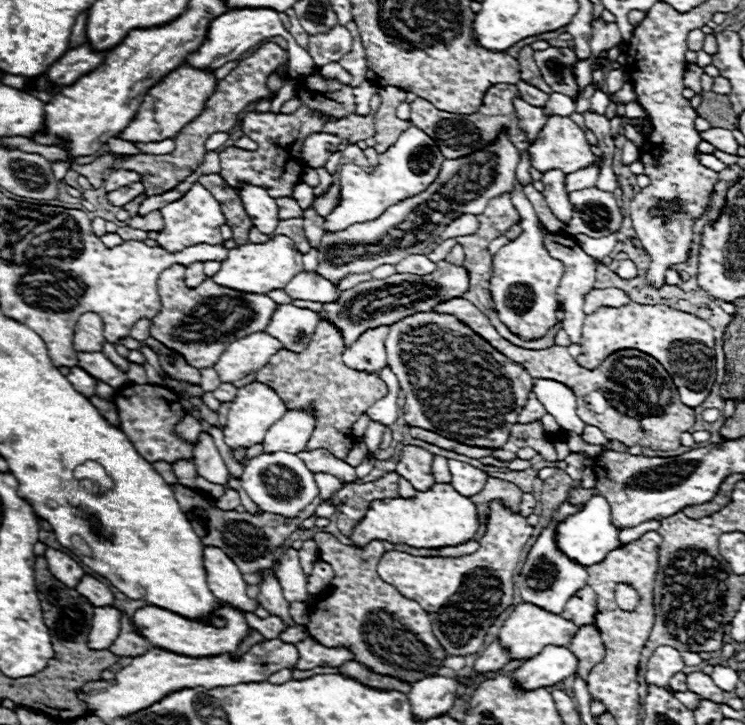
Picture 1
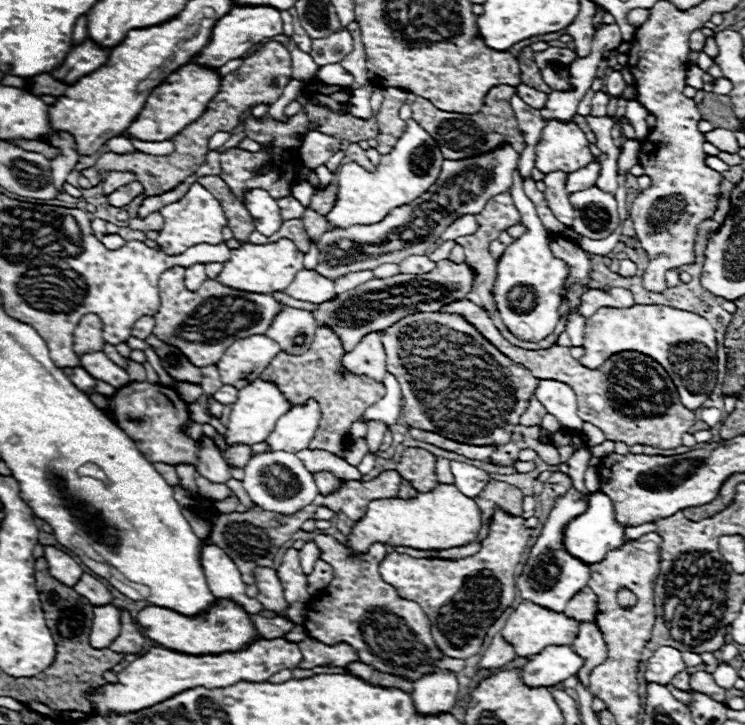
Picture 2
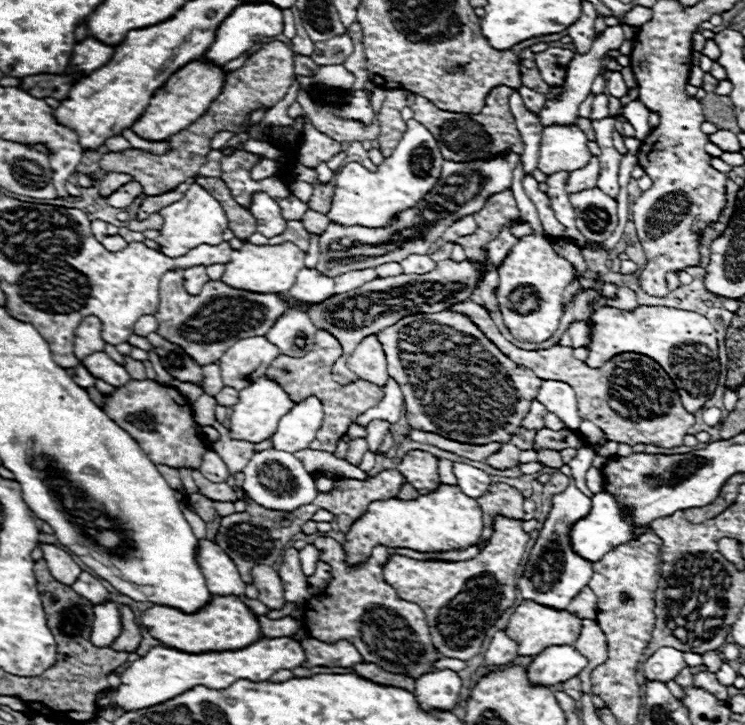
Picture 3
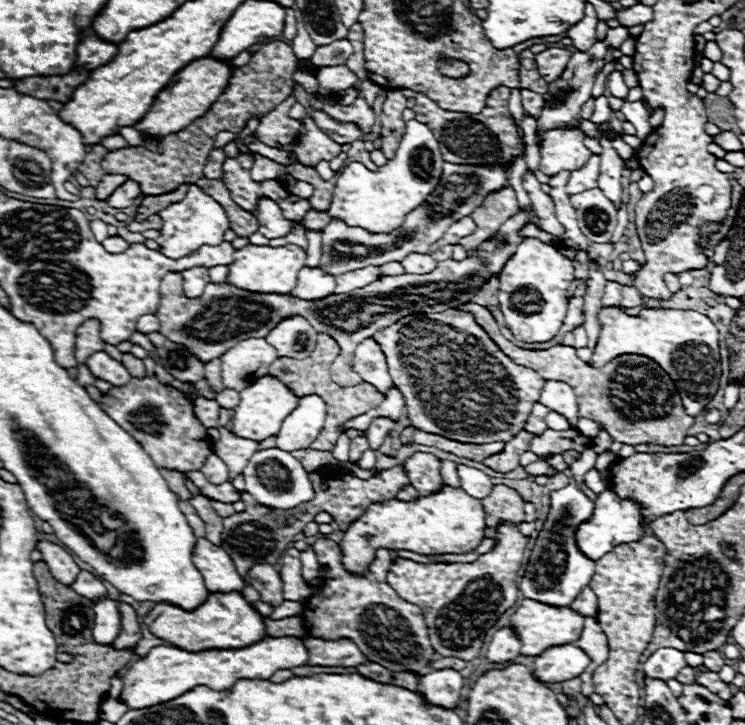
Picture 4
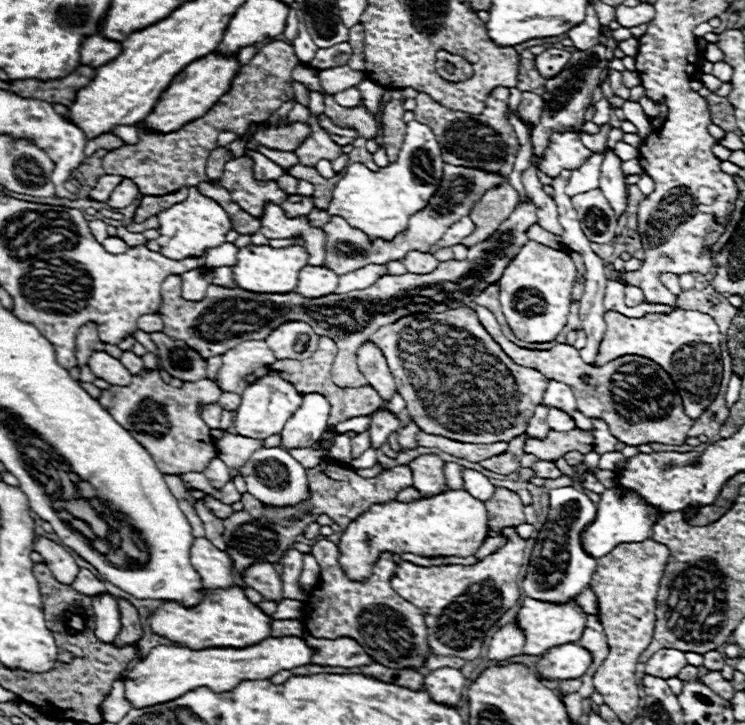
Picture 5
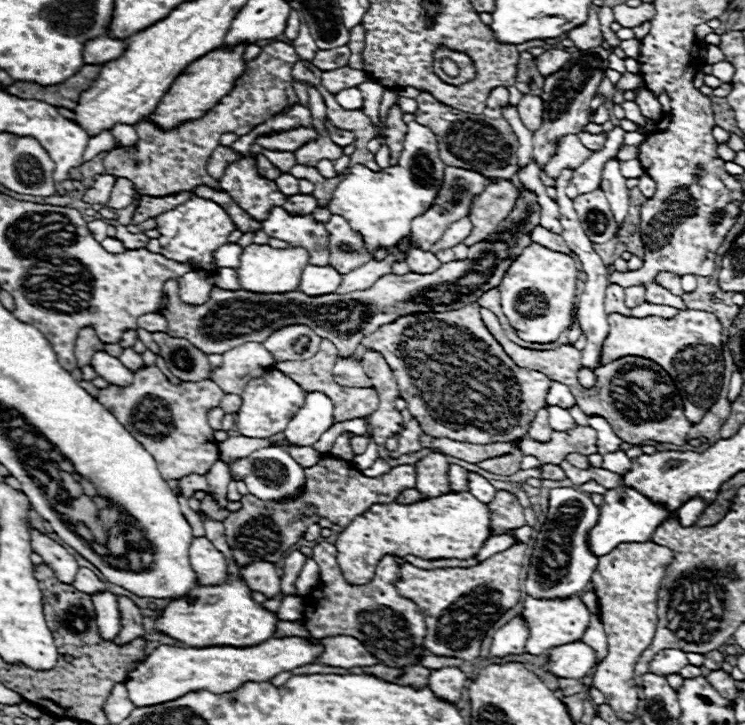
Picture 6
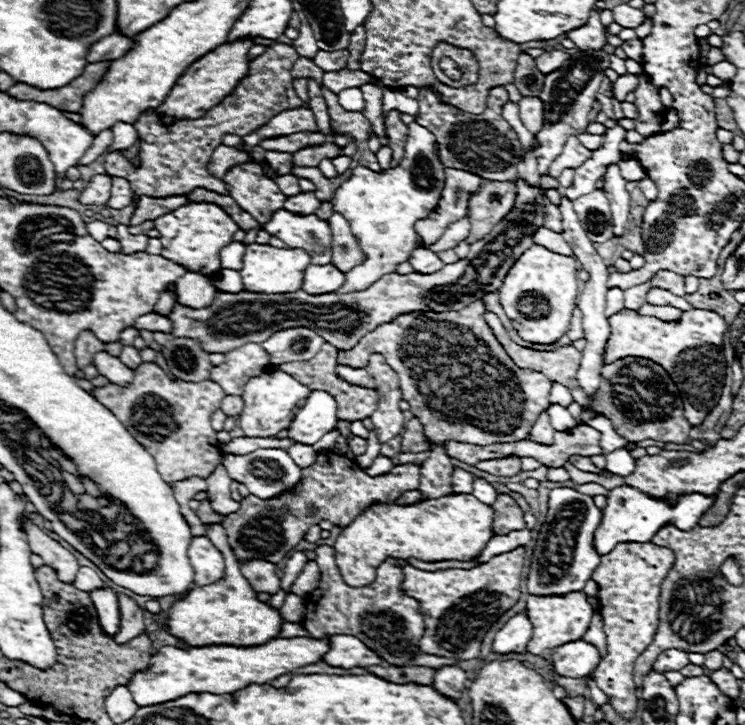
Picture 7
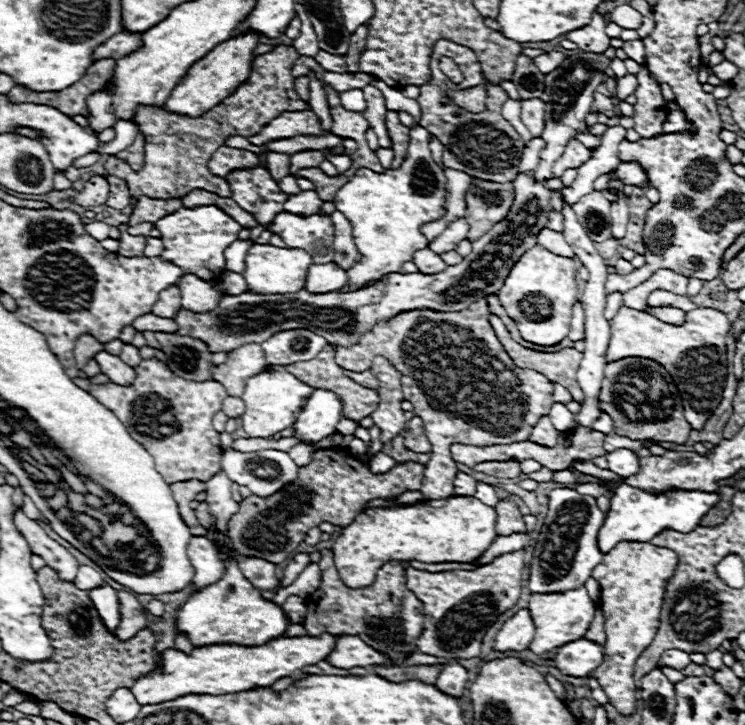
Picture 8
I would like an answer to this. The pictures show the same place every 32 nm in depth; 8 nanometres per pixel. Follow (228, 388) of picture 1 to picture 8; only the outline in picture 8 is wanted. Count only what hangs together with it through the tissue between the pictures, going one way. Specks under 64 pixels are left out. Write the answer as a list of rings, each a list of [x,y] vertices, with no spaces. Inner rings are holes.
[[[228,396],[226,400],[224,400],[224,410],[222,410],[228,418],[238,418],[238,416],[242,416],[244,414],[244,402],[242,402],[242,398],[232,398],[232,396]]]

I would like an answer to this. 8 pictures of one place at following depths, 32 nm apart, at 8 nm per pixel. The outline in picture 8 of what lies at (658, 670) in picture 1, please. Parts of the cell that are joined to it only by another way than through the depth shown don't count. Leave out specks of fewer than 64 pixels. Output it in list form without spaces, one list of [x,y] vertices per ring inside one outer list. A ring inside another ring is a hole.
[[[666,650],[662,656],[660,656],[660,662],[658,666],[668,666],[668,668],[674,668],[674,670],[682,670],[690,664],[690,654],[688,652],[682,652],[682,650]]]

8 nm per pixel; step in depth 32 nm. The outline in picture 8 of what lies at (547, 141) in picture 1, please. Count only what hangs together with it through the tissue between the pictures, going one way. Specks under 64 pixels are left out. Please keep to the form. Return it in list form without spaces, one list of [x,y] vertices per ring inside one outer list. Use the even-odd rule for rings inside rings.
[[[570,138],[568,144],[566,144],[564,154],[554,162],[554,166],[552,166],[552,174],[558,178],[558,176],[562,176],[564,170],[582,166],[588,158],[590,158],[590,150],[588,150],[586,146],[582,146],[576,138]]]

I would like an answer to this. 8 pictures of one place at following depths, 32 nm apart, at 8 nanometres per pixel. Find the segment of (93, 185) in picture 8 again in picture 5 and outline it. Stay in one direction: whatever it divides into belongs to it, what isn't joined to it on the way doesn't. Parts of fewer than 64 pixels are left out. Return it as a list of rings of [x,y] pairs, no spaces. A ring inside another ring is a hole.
[[[106,174],[106,176],[100,176],[98,184],[94,186],[90,198],[92,200],[98,200],[98,202],[106,202],[112,194],[112,190],[120,184],[120,180],[124,180],[122,176],[112,176],[112,174]]]

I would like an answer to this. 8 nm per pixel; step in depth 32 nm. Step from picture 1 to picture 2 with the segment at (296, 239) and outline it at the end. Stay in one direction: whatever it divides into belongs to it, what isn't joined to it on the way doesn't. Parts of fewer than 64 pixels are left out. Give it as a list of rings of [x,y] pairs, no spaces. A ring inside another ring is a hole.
[[[300,218],[284,220],[282,226],[280,226],[280,230],[267,238],[267,242],[257,242],[257,231],[253,231],[249,237],[249,242],[253,244],[272,243],[276,242],[278,238],[290,238],[300,252],[308,252],[308,248],[310,248],[310,240],[306,236],[306,230],[302,228],[302,220]]]

